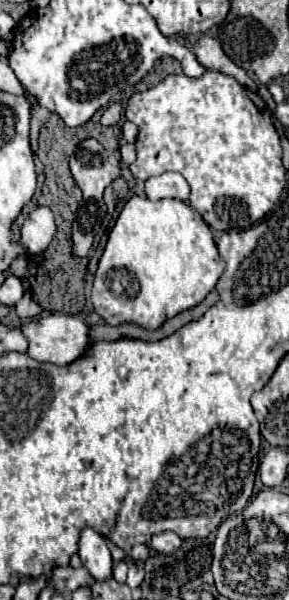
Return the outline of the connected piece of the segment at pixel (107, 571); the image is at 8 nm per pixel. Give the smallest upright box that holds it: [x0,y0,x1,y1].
[77,527,111,581]

